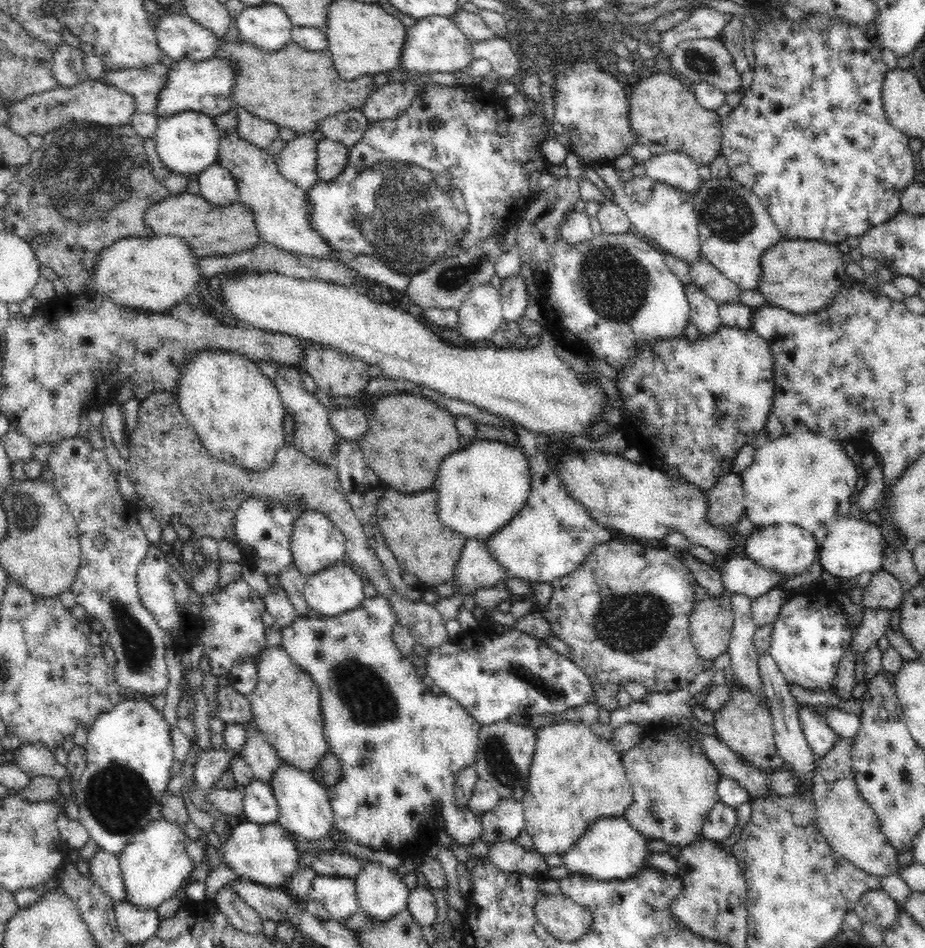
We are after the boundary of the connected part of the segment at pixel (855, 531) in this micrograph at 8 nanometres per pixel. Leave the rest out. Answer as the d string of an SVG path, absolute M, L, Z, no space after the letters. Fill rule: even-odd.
M850 516L838 521L819 544L819 560L822 570L840 578L854 578L862 572L876 572L882 568L883 535L881 525L863 522Z

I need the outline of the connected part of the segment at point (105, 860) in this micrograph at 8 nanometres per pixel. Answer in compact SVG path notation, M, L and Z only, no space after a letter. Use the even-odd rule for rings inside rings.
M100 849L89 860L89 879L114 902L125 900L125 886L117 855Z

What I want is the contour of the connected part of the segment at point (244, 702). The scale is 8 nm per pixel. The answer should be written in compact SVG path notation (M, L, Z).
M218 685L216 689L216 716L225 723L244 724L252 722L249 698L231 686Z

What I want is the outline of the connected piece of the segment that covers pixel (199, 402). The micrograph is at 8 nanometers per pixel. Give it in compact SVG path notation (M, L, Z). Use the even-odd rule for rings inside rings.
M203 350L183 368L175 397L208 453L248 473L272 470L276 454L290 443L282 427L287 411L275 382L260 371L256 362L232 351Z

